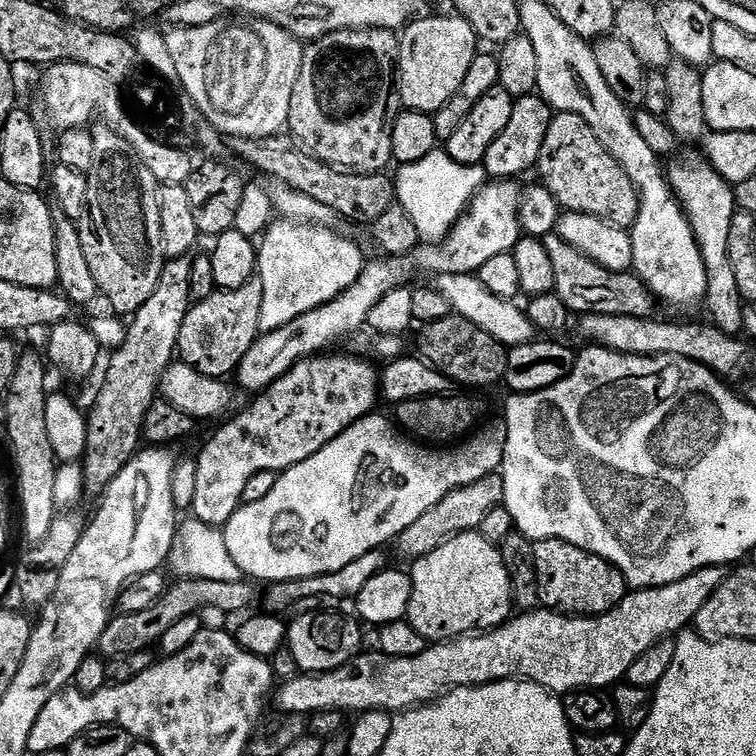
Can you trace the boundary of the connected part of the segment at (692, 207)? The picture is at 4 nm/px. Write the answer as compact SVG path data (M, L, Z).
M696 150L684 151L688 152L682 153L683 151L681 151L671 161L673 164L667 165L668 185L671 186L672 195L680 204L685 218L690 222L690 226L694 230L694 238L702 250L702 262L706 266L706 294L704 295L704 301L706 309L708 308L709 314L712 315L709 316L711 323L715 324L717 329L725 332L726 335L739 337L744 332L746 304L738 294L738 285L734 279L734 269L730 266L730 250L726 247L730 242L730 222L734 219L734 214L738 210L736 207L736 194L733 185L727 184L718 174L718 170L714 170L714 166L710 166L707 156Z

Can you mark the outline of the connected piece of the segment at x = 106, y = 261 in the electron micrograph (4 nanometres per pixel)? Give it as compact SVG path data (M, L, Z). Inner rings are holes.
M107 126L93 127L94 166L87 172L88 215L78 222L82 251L86 254L86 262L90 265L90 274L94 274L94 282L101 297L108 299L112 312L128 318L137 312L154 294L154 286L158 286L158 278L162 278L162 270L166 257L162 250L162 218L158 214L161 185L156 183L154 174L150 174L147 166L140 161L140 156L132 149L126 138L118 135L113 128Z

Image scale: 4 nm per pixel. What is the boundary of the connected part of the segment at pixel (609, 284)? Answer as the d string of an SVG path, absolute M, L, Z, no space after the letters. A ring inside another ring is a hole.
M555 234L543 237L546 254L550 254L550 263L554 266L555 294L562 298L572 314L610 314L611 316L651 317L654 297L638 277L632 272L611 272L598 262L586 258L574 246L562 242Z

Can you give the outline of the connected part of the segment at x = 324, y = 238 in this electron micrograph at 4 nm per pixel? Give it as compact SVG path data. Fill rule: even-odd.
M277 219L258 244L258 278L262 282L261 333L273 332L294 318L330 302L362 274L366 255L350 240L323 225Z

